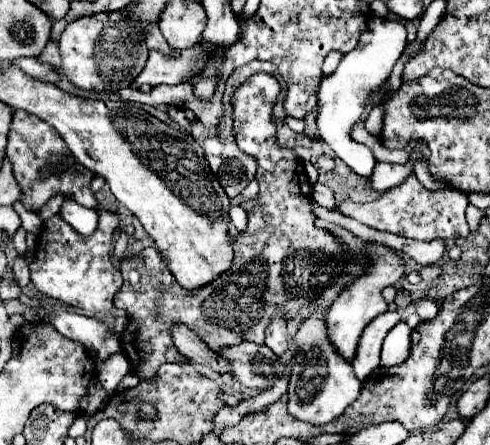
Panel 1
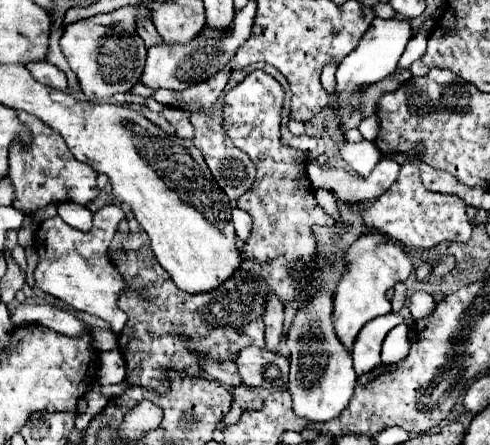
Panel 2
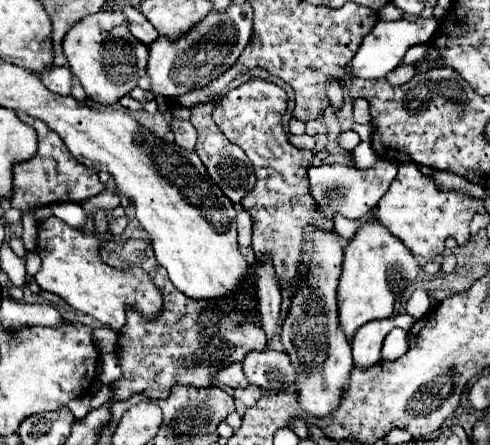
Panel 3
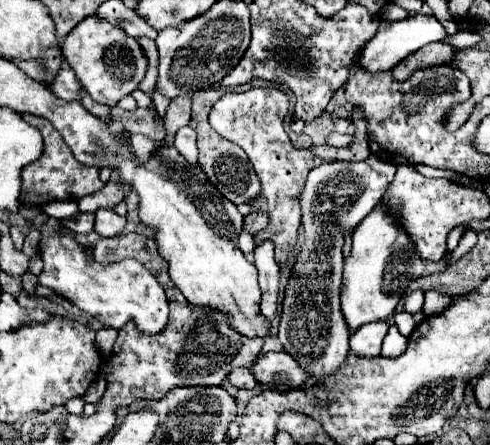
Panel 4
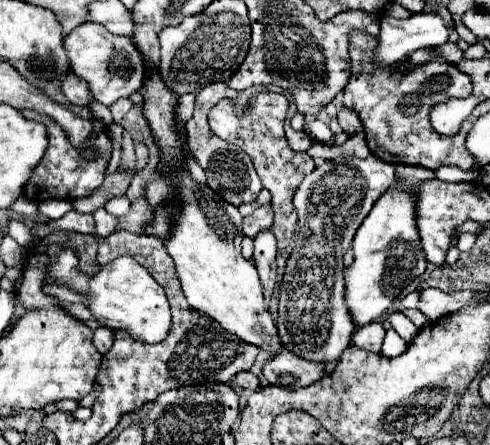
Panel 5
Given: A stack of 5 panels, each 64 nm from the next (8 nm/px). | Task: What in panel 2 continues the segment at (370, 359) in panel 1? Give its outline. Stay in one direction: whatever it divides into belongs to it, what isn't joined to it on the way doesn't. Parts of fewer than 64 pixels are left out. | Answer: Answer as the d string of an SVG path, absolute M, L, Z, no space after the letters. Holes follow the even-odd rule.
M386 314L378 316L376 320L370 320L362 330L352 346L352 356L354 356L354 370L356 374L366 374L368 370L376 368L380 364L380 348L384 336L398 324L404 324L406 320L398 314Z

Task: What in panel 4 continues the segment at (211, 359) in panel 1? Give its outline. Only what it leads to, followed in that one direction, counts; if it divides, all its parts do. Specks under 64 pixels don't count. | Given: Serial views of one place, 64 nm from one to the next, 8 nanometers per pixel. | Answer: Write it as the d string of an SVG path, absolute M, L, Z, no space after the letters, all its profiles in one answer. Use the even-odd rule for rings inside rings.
M236 368L236 372L230 372L228 382L232 382L236 388L254 388L258 384L248 368Z

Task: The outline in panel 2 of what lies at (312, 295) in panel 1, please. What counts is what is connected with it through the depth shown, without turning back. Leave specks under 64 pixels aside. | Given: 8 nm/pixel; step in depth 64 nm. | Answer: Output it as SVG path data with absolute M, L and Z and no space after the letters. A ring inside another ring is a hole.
M262 70L248 74L236 88L228 90L224 98L224 112L222 124L230 140L250 156L256 166L256 178L252 188L238 199L238 208L252 216L252 236L246 242L246 250L242 252L242 264L238 272L224 282L218 290L208 294L188 294L178 290L178 286L168 278L168 272L154 260L150 246L140 246L136 250L110 250L112 264L124 274L124 280L130 284L118 306L128 314L128 322L118 336L118 350L126 360L126 384L128 386L142 386L148 390L156 390L160 394L168 392L168 376L164 372L168 368L176 372L188 372L188 376L200 376L202 364L198 356L212 358L214 362L234 360L236 352L246 346L264 348L264 322L262 310L266 304L266 292L272 290L278 298L286 302L304 302L308 294L312 294L322 278L326 262L318 262L314 258L316 240L310 232L310 226L316 224L314 220L322 220L322 210L314 198L314 190L306 176L308 156L296 148L284 146L280 140L280 114L284 104L284 90L282 86ZM136 290L148 290L148 298L136 296Z

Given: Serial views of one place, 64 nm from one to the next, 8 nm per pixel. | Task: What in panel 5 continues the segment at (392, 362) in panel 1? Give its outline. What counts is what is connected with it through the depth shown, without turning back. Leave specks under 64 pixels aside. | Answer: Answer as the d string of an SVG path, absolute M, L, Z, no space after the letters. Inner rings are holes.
M392 328L386 332L386 338L384 338L384 344L382 344L382 354L388 356L388 358L396 358L400 354L404 354L408 348L406 340L402 340Z

